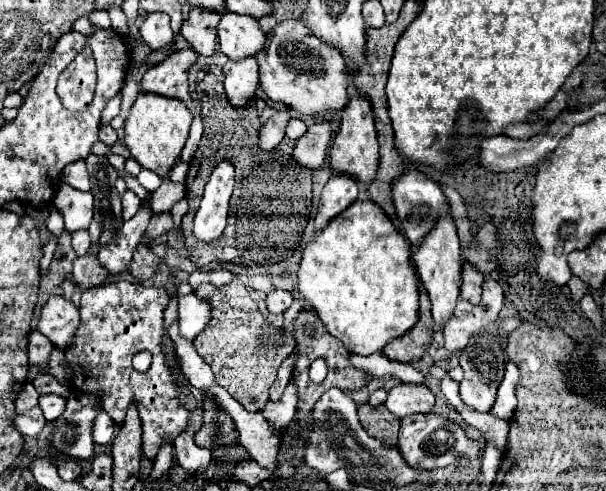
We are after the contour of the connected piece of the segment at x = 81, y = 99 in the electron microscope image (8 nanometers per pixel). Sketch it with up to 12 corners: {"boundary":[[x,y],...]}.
{"boundary":[[86,46],[60,78],[64,108],[84,112],[92,104],[96,68]]}

